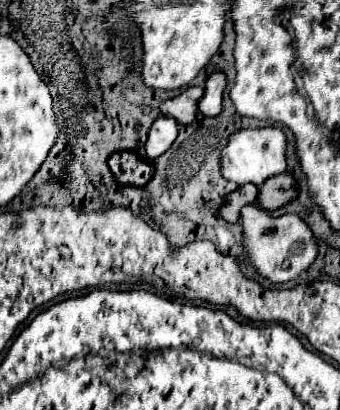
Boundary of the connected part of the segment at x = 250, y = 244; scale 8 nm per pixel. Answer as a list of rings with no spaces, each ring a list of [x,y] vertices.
[[[250,204],[242,208],[240,224],[246,238],[246,250],[250,252],[250,262],[264,278],[268,278],[274,284],[296,280],[316,260],[318,246],[314,234],[310,226],[296,214],[284,214],[274,218],[270,214],[264,214],[264,210],[260,210],[258,206]]]

